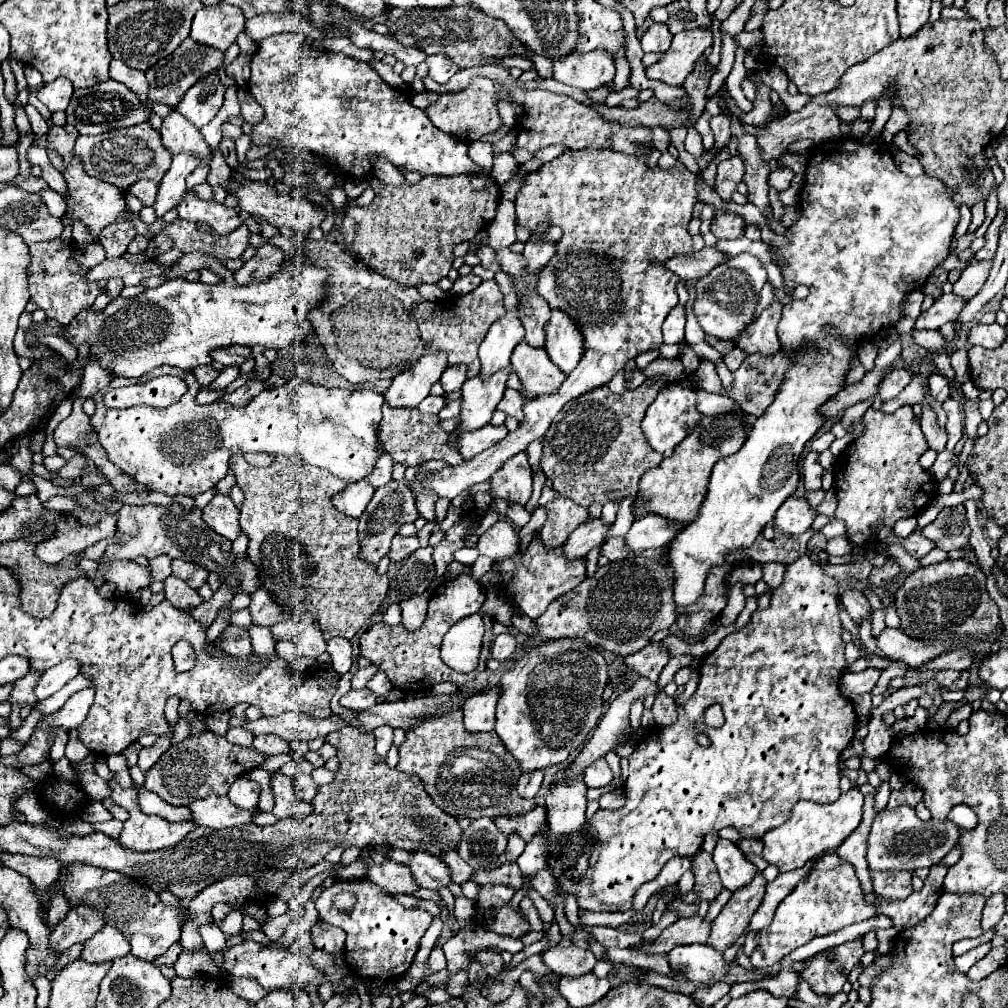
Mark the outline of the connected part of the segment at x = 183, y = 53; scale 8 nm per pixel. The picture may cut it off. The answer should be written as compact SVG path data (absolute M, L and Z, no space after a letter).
M188 38L180 44L180 48L174 54L160 60L156 66L152 66L146 72L146 78L150 82L148 100L168 104L168 106L176 106L176 104L180 104L180 98L184 98L184 94L190 86L194 86L200 78L204 78L204 74L218 72L218 68L222 64L224 64L224 52L212 50L210 46L200 46L198 42L192 42L192 38Z

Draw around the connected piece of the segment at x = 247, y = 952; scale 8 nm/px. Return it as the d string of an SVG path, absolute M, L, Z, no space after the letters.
M246 940L232 948L226 948L222 952L222 968L230 976L236 976L236 978L252 978L266 990L278 990L278 988L290 986L296 980L312 982L312 984L322 984L322 980L324 980L324 974L318 972L306 956L292 954L290 950L278 948L278 946L264 946L264 944L258 944L252 940Z

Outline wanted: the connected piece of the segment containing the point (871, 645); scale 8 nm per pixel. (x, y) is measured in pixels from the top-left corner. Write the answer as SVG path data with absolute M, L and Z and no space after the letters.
M865 618L864 622L859 627L859 637L863 643L864 646L866 646L872 653L875 655L885 658L889 661L889 663L894 662L894 660L886 657L883 652L876 646L876 642L874 639L872 639L871 636L871 622L869 618Z

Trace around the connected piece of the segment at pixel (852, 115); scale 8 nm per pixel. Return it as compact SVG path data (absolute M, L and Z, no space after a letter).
M838 106L836 108L836 116L840 116L840 120L842 122L846 122L846 124L850 124L850 122L854 122L858 116L860 116L860 110L858 108L848 108L848 106Z

